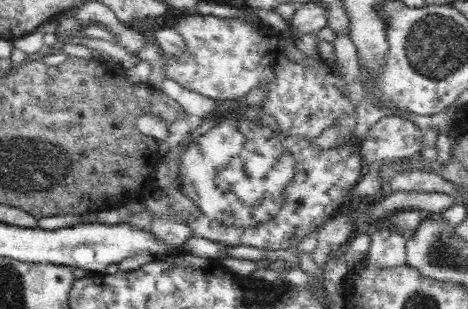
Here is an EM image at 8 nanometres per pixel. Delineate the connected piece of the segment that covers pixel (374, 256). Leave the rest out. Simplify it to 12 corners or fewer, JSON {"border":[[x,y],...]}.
{"border":[[376,228],[370,261],[408,263],[405,232]]}

